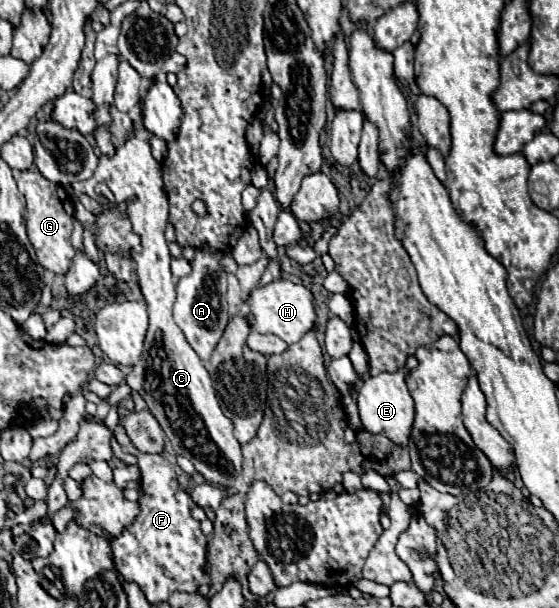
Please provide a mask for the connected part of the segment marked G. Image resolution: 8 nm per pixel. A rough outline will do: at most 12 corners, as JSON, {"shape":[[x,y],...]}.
{"shape":[[37,170],[21,172],[27,236],[45,270],[65,274],[73,202]]}

